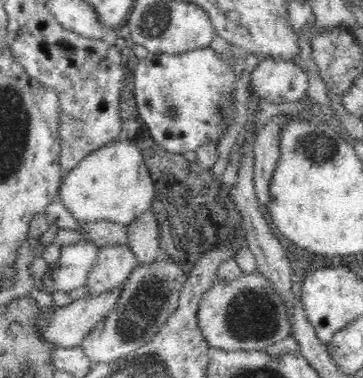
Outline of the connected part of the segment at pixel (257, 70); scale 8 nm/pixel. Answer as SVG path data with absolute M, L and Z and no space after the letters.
M266 58L257 63L251 73L251 89L274 104L286 104L307 97L307 72L293 62L279 62Z

